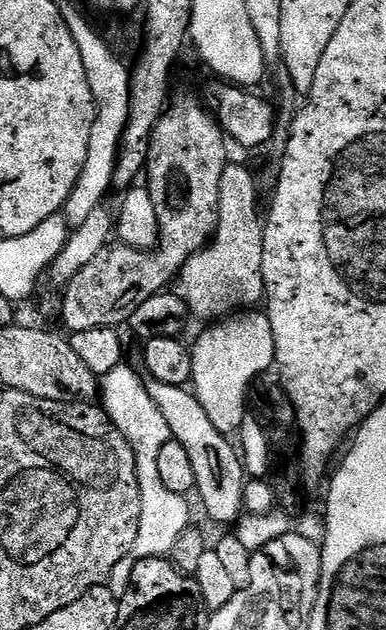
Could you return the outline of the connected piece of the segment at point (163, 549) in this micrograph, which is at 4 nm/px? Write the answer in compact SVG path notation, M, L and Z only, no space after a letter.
M121 363L118 368L112 369L100 380L102 382L102 400L100 400L102 408L108 415L111 425L123 435L135 454L136 475L140 490L138 536L135 538L130 554L115 565L108 581L109 590L117 598L127 593L130 576L133 574L137 561L169 555L176 540L191 523L187 497L168 490L162 484L158 473L160 450L172 438L169 426L166 420L159 416L157 407L147 394L145 381L139 378L135 370L128 365Z

